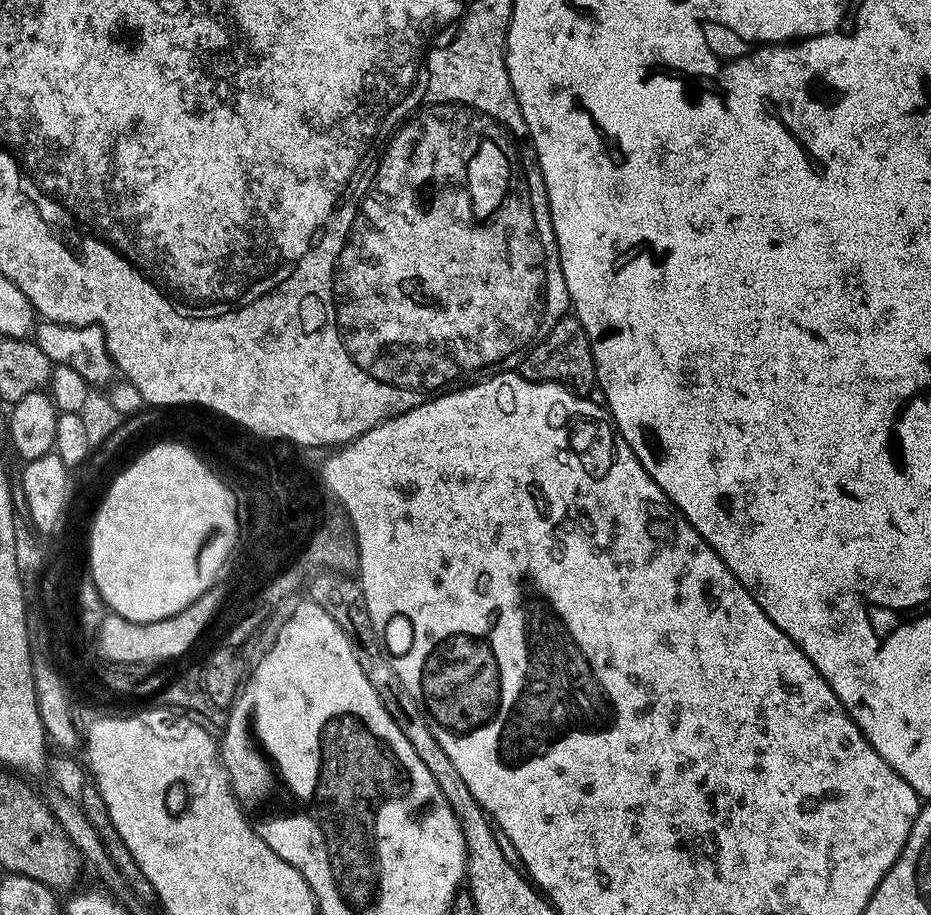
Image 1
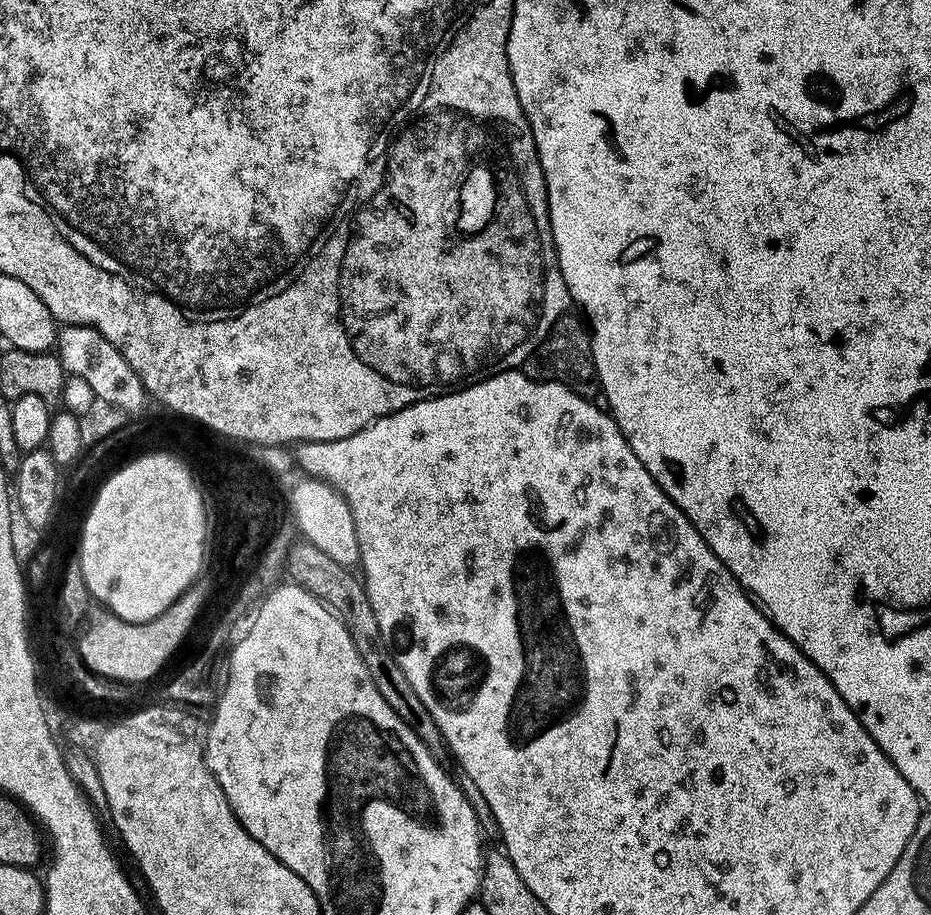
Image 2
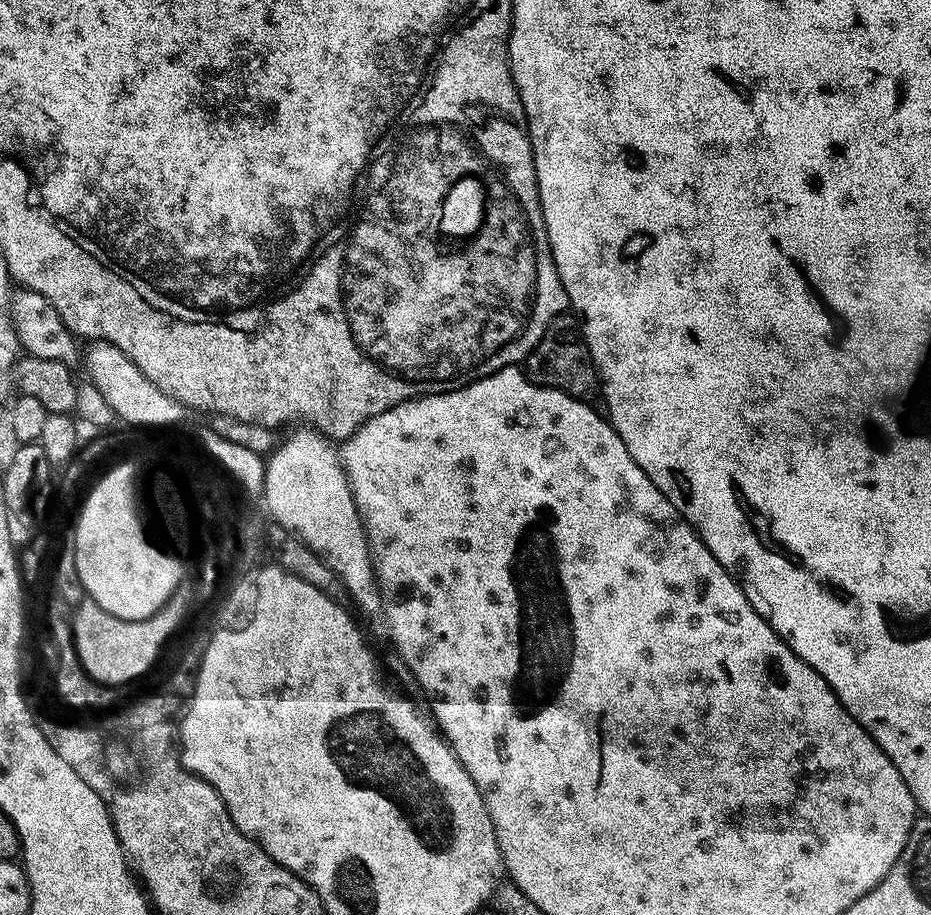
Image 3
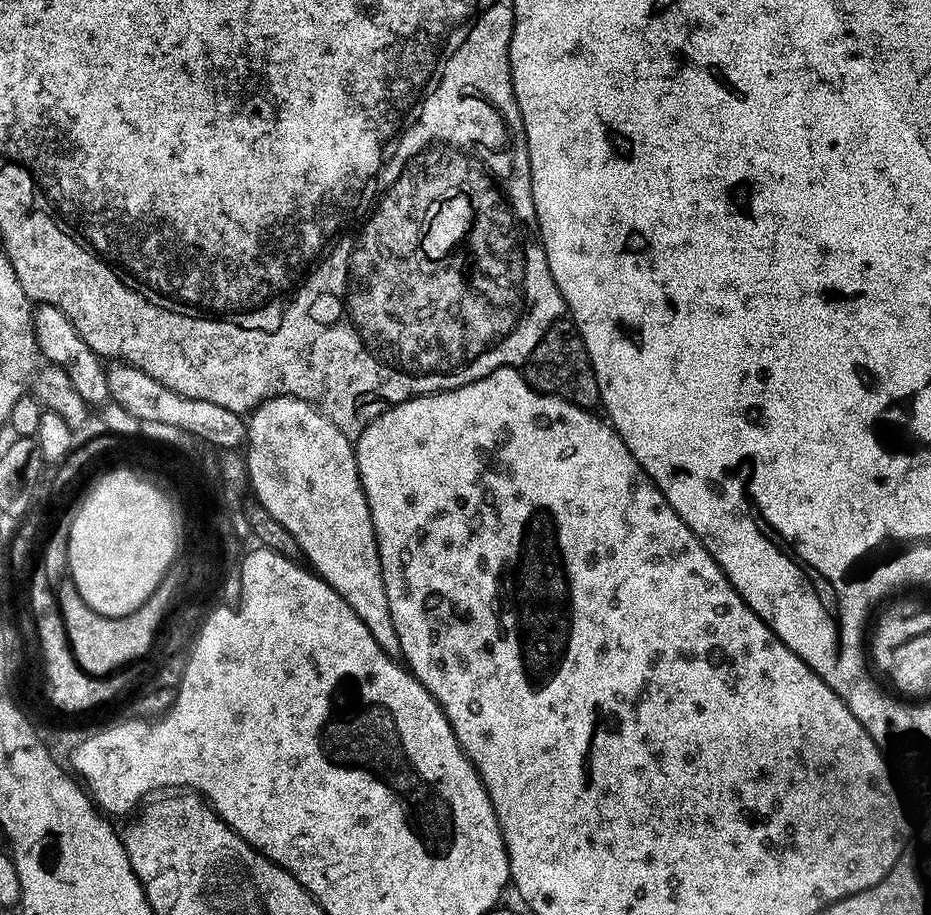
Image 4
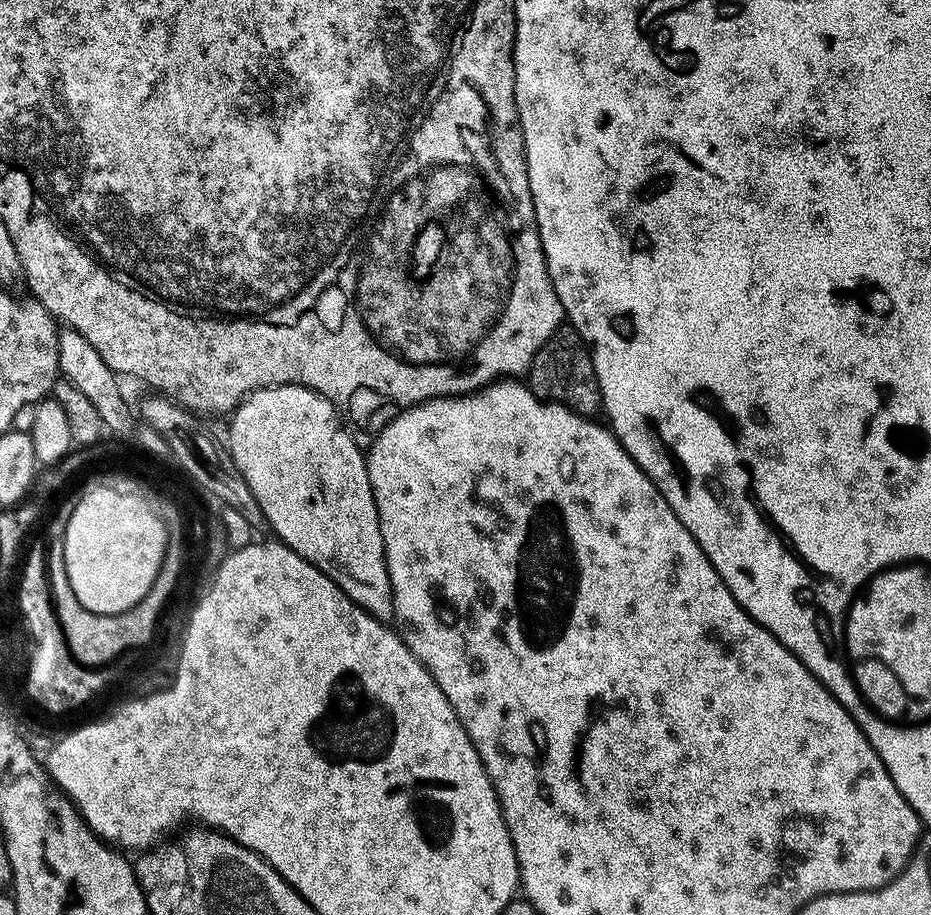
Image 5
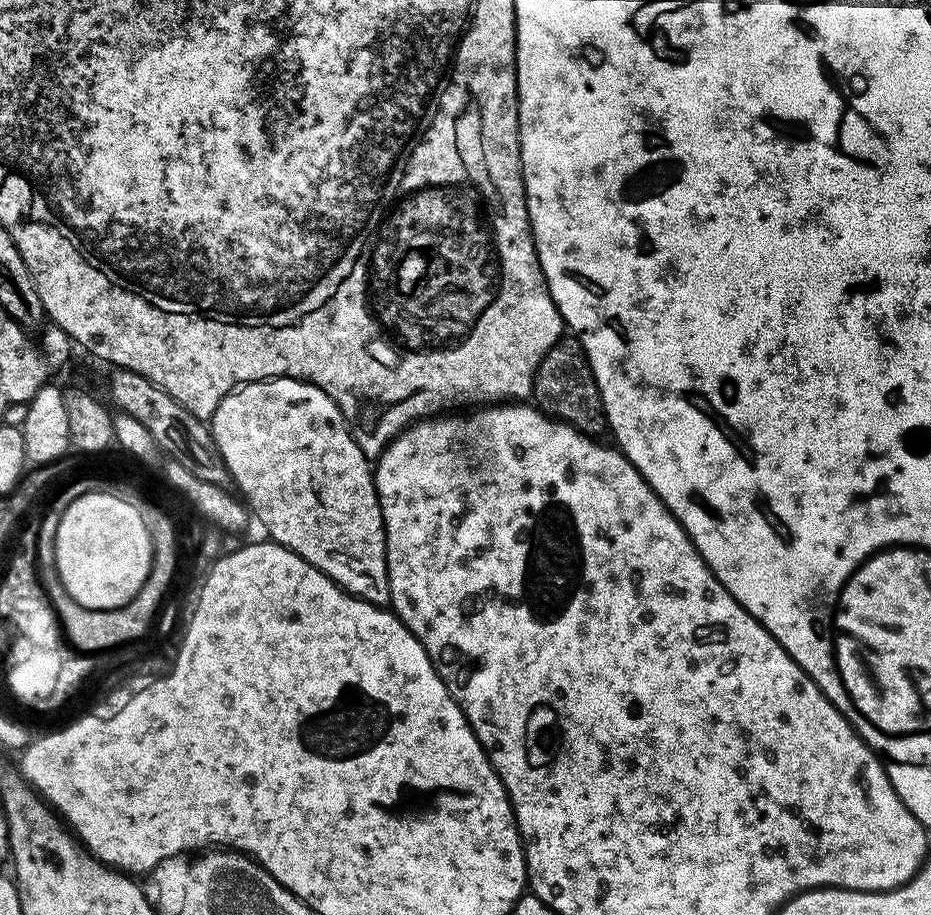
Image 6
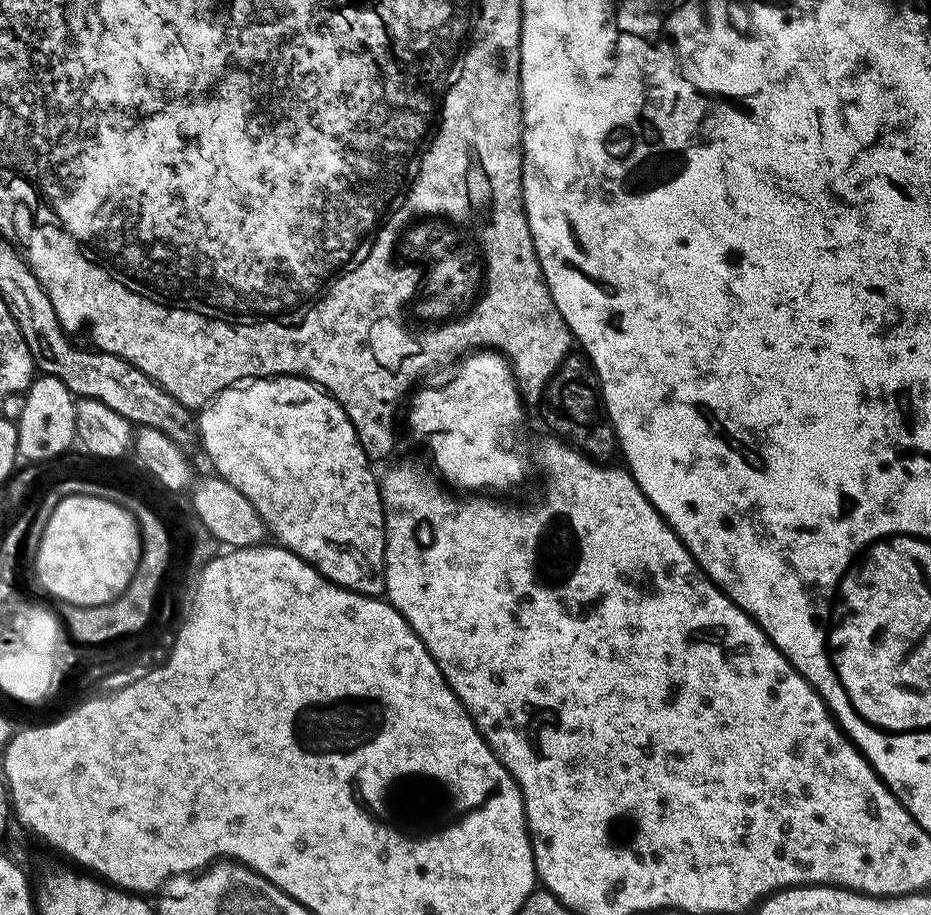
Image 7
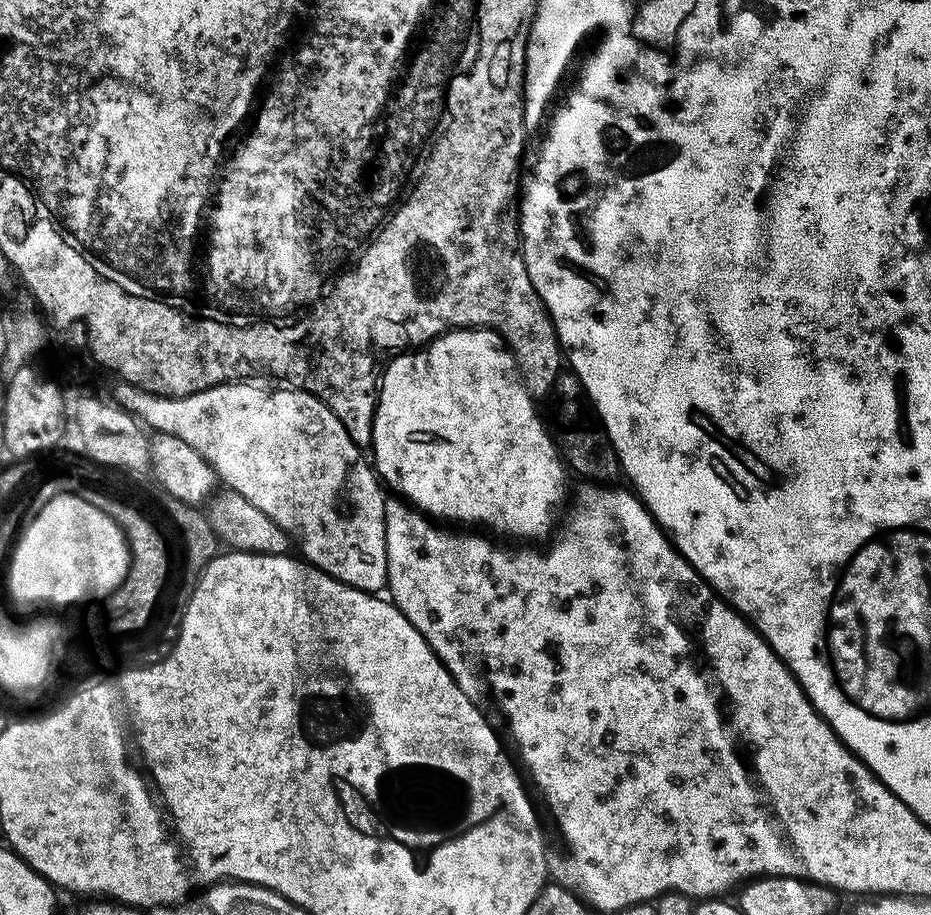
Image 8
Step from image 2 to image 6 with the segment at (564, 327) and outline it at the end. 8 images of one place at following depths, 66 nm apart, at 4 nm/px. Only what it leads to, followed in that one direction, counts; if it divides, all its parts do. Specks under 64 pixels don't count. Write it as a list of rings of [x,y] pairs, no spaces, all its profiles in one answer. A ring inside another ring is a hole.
[[[562,338],[549,350],[546,358],[542,358],[532,383],[531,399],[541,412],[563,420],[587,436],[603,437],[603,432],[608,428],[602,394],[598,390],[594,370],[590,366],[586,350],[575,338]]]

